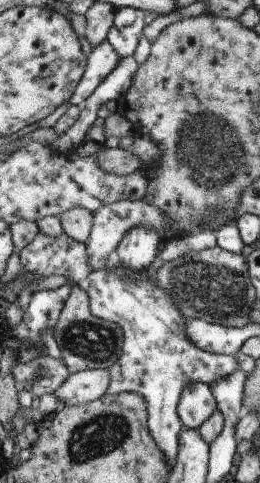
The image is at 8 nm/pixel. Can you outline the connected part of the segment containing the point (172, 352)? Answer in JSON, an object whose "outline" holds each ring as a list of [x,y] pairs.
{"outline":[[[39,232],[35,240],[19,254],[20,262],[25,270],[39,276],[53,276],[65,273],[75,284],[85,287],[90,296],[90,305],[94,313],[102,319],[113,321],[124,330],[124,345],[122,357],[109,369],[111,380],[107,395],[118,395],[129,390],[143,395],[149,410],[150,434],[158,442],[159,448],[166,454],[166,464],[174,467],[177,464],[180,449],[180,434],[185,426],[182,423],[178,406],[182,400],[182,392],[191,383],[211,384],[220,378],[234,373],[239,364],[234,355],[220,355],[201,350],[187,338],[185,317],[177,308],[170,294],[156,282],[149,280],[134,280],[121,274],[119,268],[106,265],[106,268],[95,270],[90,265],[90,251],[86,243],[71,238],[66,232],[58,237],[47,236]]]}

